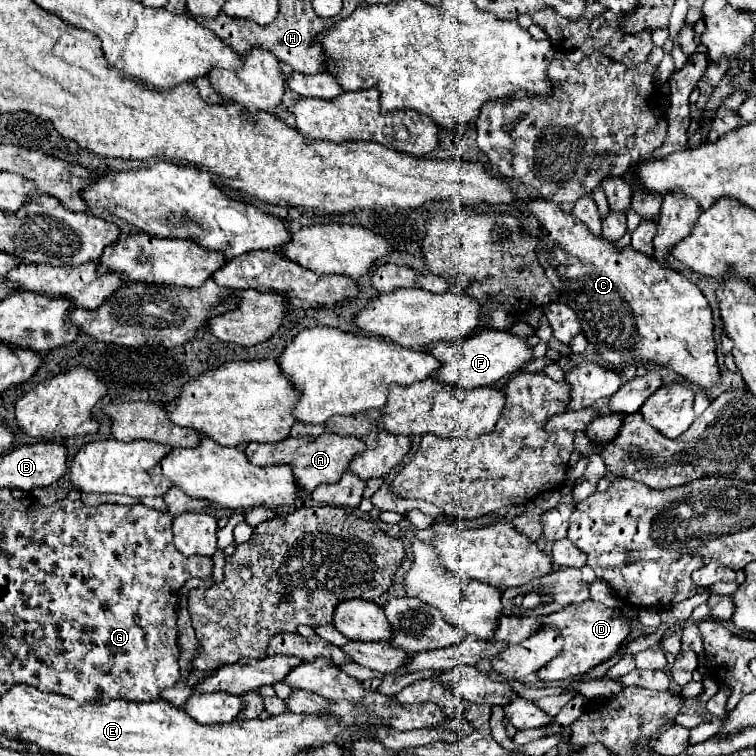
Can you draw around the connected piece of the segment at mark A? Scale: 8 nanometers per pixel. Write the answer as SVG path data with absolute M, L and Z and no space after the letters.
M324 432L322 436L314 438L314 440L306 440L306 438L288 438L288 440L280 440L276 444L254 444L250 442L244 450L244 454L248 456L248 460L256 466L271 466L276 464L290 464L294 470L294 478L296 478L296 486L302 494L312 494L320 484L326 482L338 482L340 476L344 474L344 470L348 468L348 462L362 452L366 446L362 440L354 438L354 436L338 436L338 434L328 434Z

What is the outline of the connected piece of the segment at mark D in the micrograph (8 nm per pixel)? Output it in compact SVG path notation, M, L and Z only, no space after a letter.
M586 600L582 604L570 604L570 608L554 612L554 630L562 634L564 646L562 652L554 660L550 660L550 664L546 664L546 668L540 668L536 672L542 682L560 682L572 676L580 676L608 660L614 652L618 652L618 648L630 634L630 620L626 620L620 610L612 610L600 602Z

